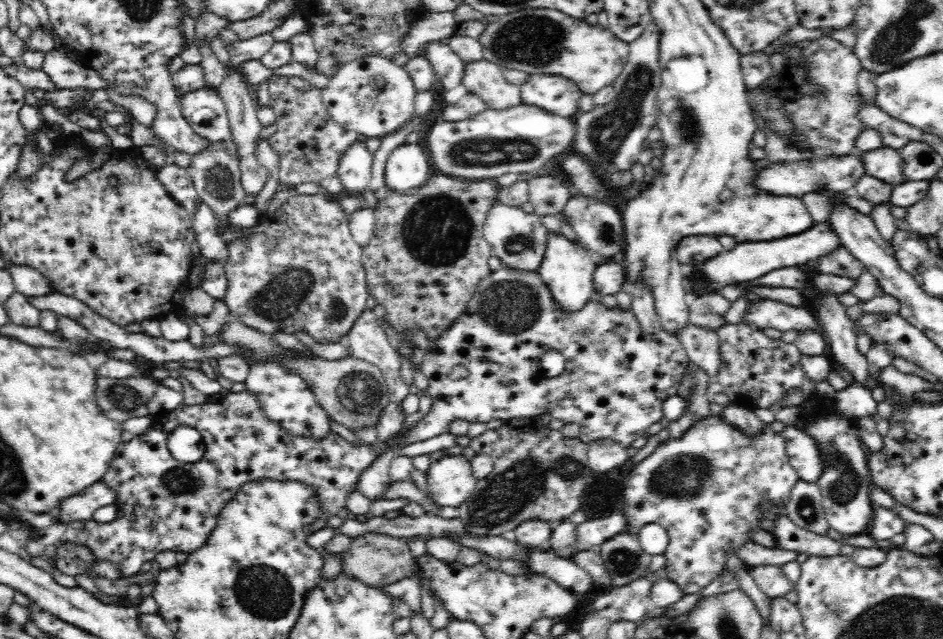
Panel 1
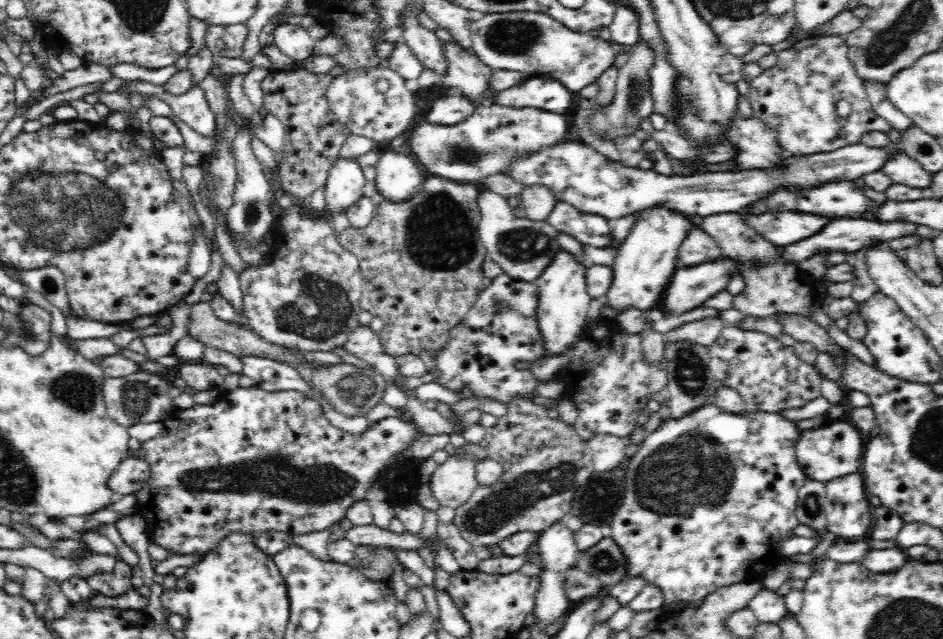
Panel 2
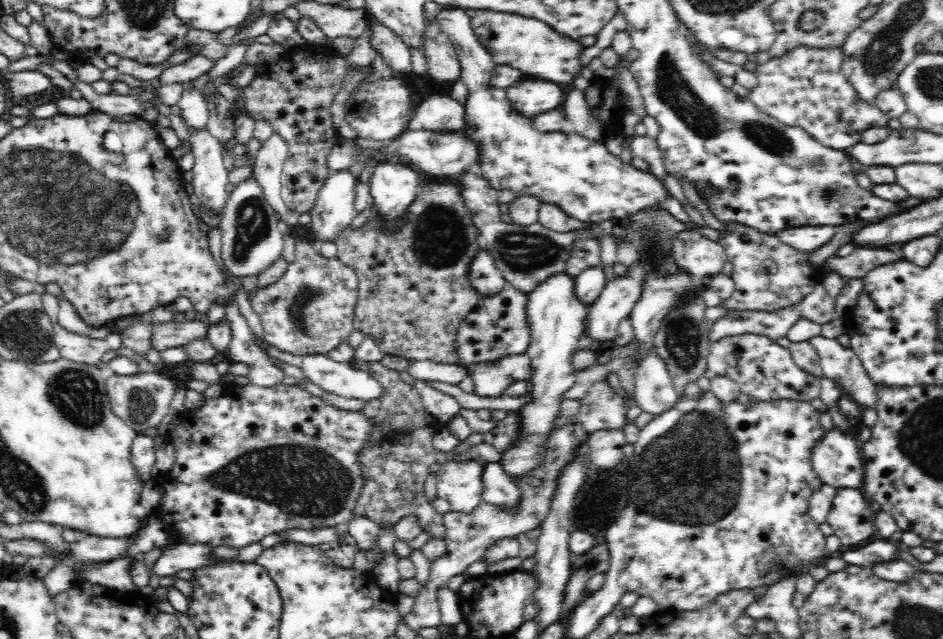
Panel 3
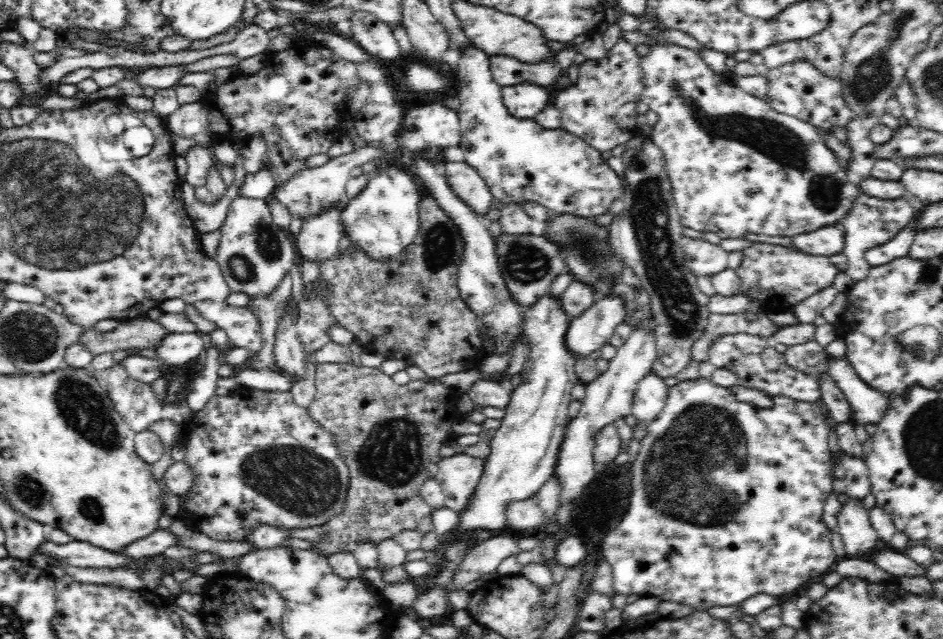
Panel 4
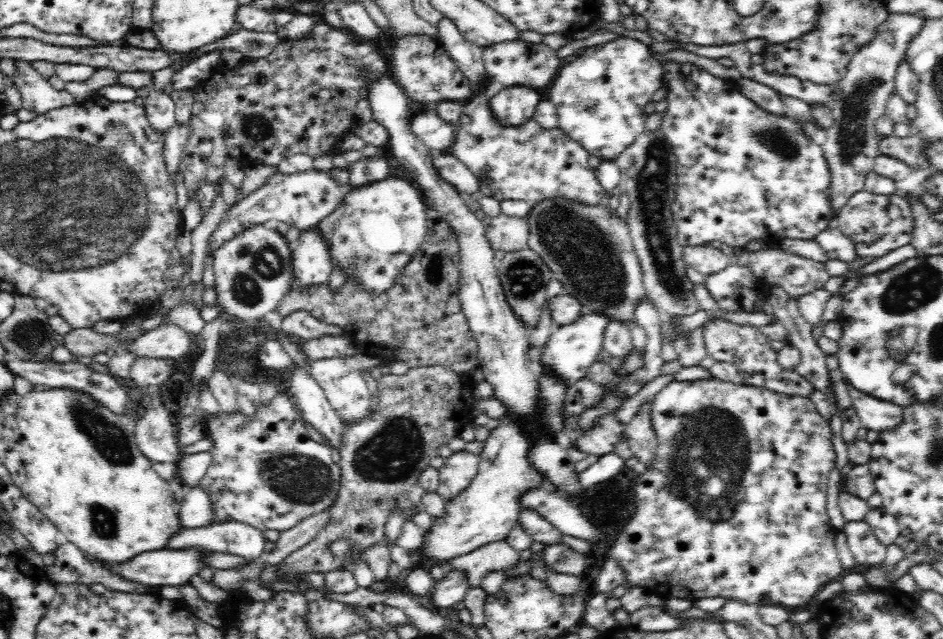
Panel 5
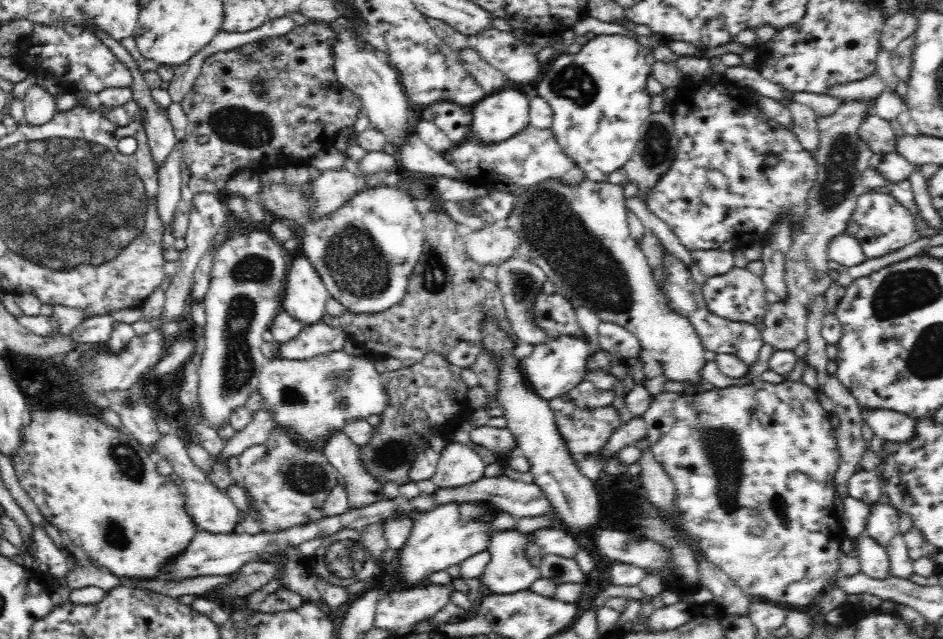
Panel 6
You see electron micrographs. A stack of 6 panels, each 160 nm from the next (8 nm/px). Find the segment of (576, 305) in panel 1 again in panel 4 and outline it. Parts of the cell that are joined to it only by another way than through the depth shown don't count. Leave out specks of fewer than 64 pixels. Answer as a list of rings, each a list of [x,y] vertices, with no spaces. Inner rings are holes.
[[[550,295],[543,296],[536,304],[524,309],[524,343],[530,347],[530,356],[520,373],[521,383],[510,394],[501,426],[490,440],[491,450],[483,459],[482,476],[472,492],[471,502],[459,514],[456,527],[448,534],[453,539],[477,530],[486,530],[494,535],[510,531],[506,515],[508,506],[520,500],[533,499],[540,487],[555,473],[570,422],[571,391],[579,382],[574,371],[577,360],[564,341],[566,330],[566,313],[560,302]]]

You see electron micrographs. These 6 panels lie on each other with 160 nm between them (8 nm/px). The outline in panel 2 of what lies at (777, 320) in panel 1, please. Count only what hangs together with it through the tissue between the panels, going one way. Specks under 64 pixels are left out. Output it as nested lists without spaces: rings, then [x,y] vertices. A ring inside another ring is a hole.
[[[782,313],[778,315],[781,316],[784,333],[790,334],[796,341],[809,342],[818,351],[818,354],[830,355],[831,360],[841,372],[846,370],[848,352],[835,343],[824,328],[806,317]]]

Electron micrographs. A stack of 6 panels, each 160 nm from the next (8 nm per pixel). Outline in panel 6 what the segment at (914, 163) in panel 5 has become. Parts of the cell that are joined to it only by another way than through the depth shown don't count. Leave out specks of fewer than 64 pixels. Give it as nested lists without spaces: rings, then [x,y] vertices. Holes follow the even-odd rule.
[[[871,112],[862,118],[858,126],[858,139],[866,141],[873,153],[892,152],[896,144],[896,134],[890,122]]]

